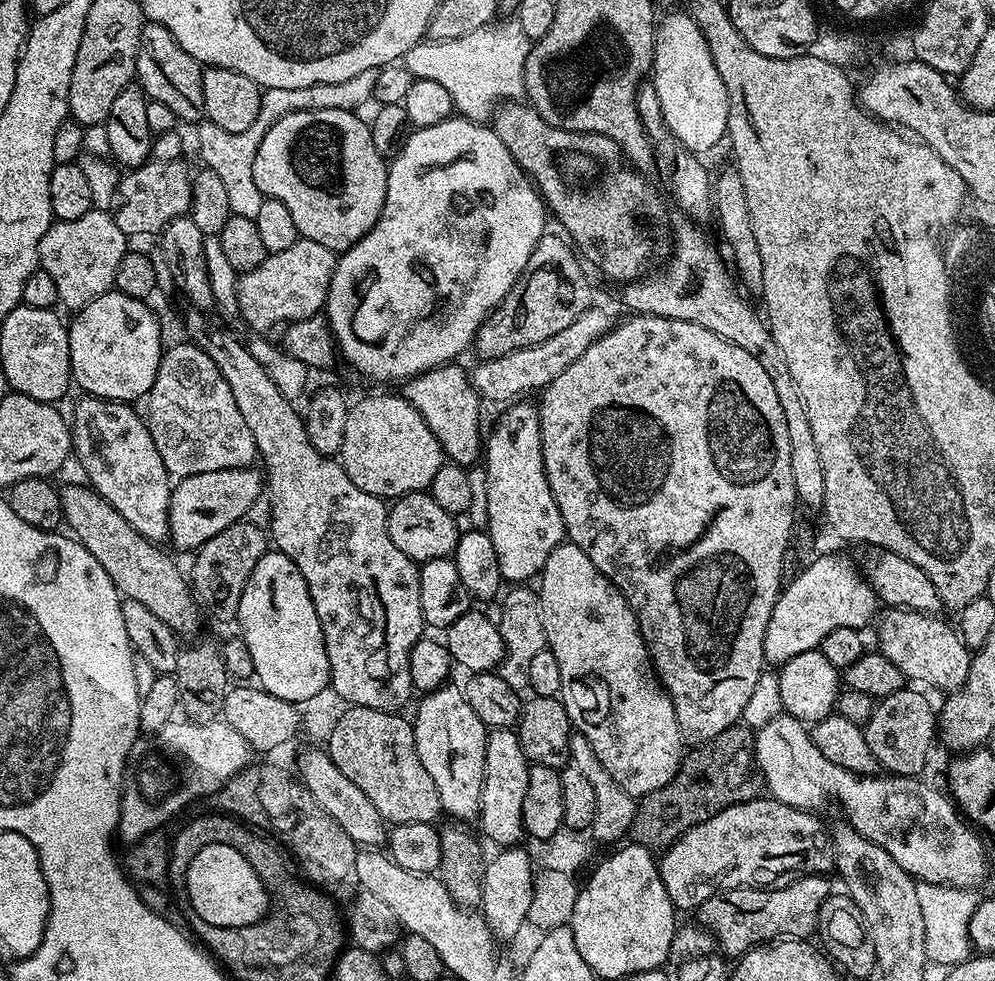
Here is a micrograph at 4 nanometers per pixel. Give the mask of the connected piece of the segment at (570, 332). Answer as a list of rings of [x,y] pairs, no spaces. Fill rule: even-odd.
[[[599,306],[587,308],[585,312],[578,314],[578,318],[574,318],[574,322],[570,322],[570,326],[566,326],[566,330],[558,330],[558,334],[546,338],[546,342],[538,342],[534,346],[526,346],[510,354],[502,354],[502,358],[481,359],[480,365],[474,370],[471,369],[472,384],[476,393],[485,401],[493,400],[494,403],[500,404],[499,406],[519,401],[535,388],[547,388],[554,382],[554,378],[558,378],[558,374],[562,374],[562,370],[566,370],[566,366],[570,366],[570,362],[582,358],[582,354],[590,350],[593,342],[612,331],[613,327],[614,319],[612,320],[606,309]]]

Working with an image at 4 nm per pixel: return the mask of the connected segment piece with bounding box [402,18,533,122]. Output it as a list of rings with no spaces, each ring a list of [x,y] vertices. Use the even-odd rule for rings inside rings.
[[[516,19],[505,20],[508,21],[501,28],[499,23],[493,22],[487,28],[474,30],[474,34],[462,34],[462,38],[425,39],[402,57],[402,66],[417,80],[439,82],[445,87],[450,93],[453,109],[464,119],[487,121],[499,100],[512,102],[525,95],[524,67],[533,41]]]

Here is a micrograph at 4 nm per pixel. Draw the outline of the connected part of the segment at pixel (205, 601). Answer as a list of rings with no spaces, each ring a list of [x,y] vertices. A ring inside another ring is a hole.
[[[245,518],[231,524],[222,534],[214,534],[200,548],[195,549],[194,556],[196,561],[192,564],[192,576],[190,572],[190,587],[199,603],[205,609],[208,608],[220,620],[236,620],[238,614],[238,602],[242,602],[242,590],[246,590],[246,582],[250,574],[254,574],[254,566],[258,566],[258,558],[262,558],[270,551],[270,536],[267,531],[264,532],[256,524],[251,524],[251,519]]]

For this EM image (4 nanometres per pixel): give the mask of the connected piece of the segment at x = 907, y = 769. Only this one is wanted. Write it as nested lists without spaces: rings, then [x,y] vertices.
[[[905,686],[902,690],[898,690],[889,696],[879,697],[875,701],[869,720],[864,724],[864,737],[866,738],[866,746],[870,746],[870,750],[874,754],[877,765],[885,773],[894,776],[910,776],[913,778],[921,775],[920,771],[928,764],[928,755],[932,752],[932,740],[938,736],[938,712],[932,704],[920,692],[915,692],[915,687]]]

